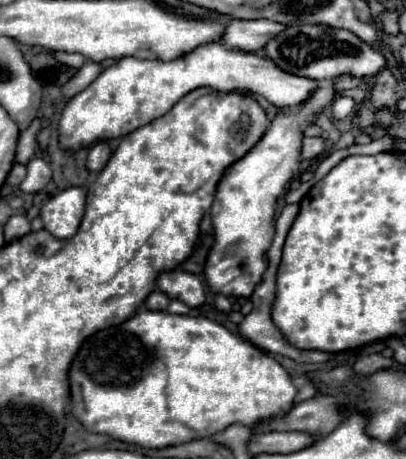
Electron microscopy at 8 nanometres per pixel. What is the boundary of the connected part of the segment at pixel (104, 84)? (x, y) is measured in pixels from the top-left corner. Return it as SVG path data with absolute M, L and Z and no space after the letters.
M219 42L197 48L195 52L173 62L121 58L67 102L59 122L61 146L77 150L79 146L89 146L95 140L127 136L151 120L167 114L169 108L187 92L203 86L215 92L245 90L263 96L275 108L295 108L309 100L309 96L319 88L319 82L289 74L267 56L229 50Z

